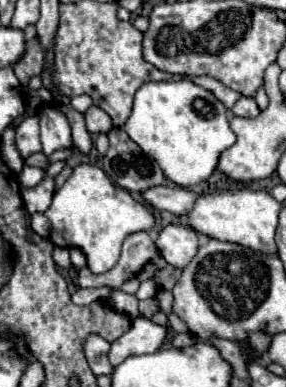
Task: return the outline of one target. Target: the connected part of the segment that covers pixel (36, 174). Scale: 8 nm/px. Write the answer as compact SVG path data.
M25 165L23 171L19 173L19 183L21 183L21 187L37 187L43 181L43 177L45 177L43 169Z

